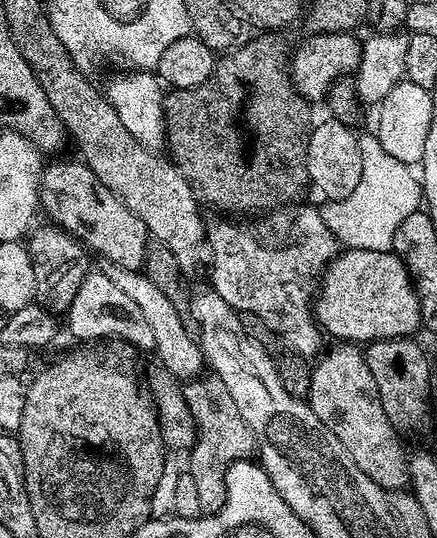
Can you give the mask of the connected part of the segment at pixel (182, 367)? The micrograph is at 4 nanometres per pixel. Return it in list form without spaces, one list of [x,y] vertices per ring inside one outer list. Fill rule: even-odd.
[[[104,261],[102,271],[110,283],[115,283],[138,303],[138,311],[142,311],[146,323],[150,323],[150,331],[154,335],[154,356],[159,364],[163,365],[166,371],[170,371],[178,379],[191,379],[201,376],[205,368],[204,351],[200,348],[199,340],[195,336],[188,334],[188,329],[184,326],[184,321],[180,318],[180,313],[176,310],[176,305],[164,294],[165,290],[157,285],[151,277],[135,269],[123,269],[118,267],[113,261]]]

